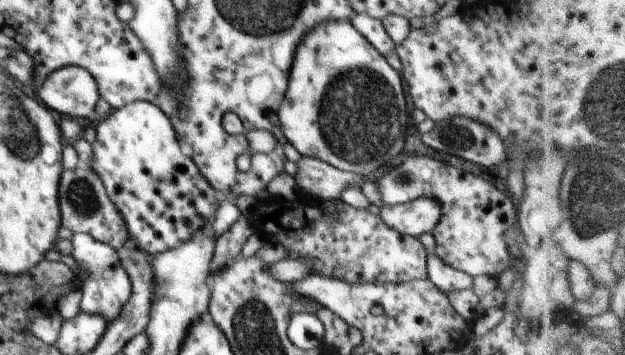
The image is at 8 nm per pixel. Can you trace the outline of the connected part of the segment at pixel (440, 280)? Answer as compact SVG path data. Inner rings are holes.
M432 233L421 234L417 238L427 252L427 279L431 280L441 292L451 294L453 290L473 288L471 286L473 277L444 264L443 260L437 256L435 238Z

